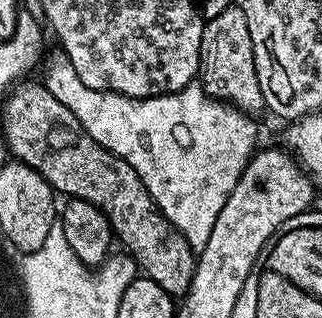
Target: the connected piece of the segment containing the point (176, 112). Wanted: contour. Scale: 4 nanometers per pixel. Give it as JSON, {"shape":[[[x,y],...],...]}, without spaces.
{"shape":[[[59,50],[47,68],[45,83],[49,94],[61,102],[61,106],[69,106],[81,122],[81,126],[105,150],[125,158],[133,170],[141,178],[141,182],[155,199],[155,205],[169,218],[169,222],[182,234],[193,249],[201,249],[209,242],[209,234],[213,230],[213,222],[217,222],[217,214],[225,206],[233,186],[247,170],[247,164],[257,151],[255,139],[259,136],[259,128],[252,117],[233,107],[215,100],[198,82],[184,86],[180,92],[170,92],[164,96],[150,96],[144,100],[134,100],[116,92],[93,90],[77,78],[77,70],[73,70],[73,62]]]}

